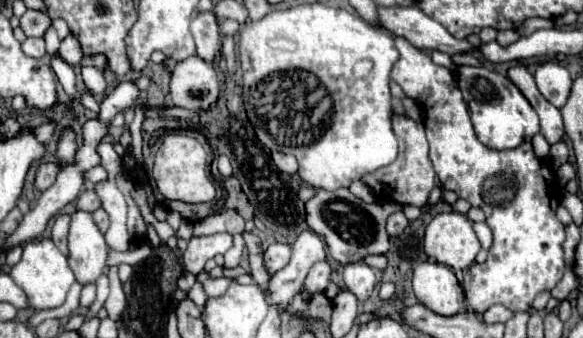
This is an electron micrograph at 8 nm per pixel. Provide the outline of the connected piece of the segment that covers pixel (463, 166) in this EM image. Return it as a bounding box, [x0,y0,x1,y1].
[392,37,566,313]

